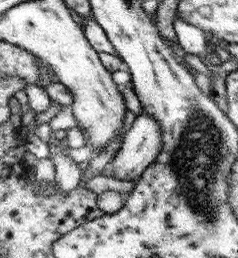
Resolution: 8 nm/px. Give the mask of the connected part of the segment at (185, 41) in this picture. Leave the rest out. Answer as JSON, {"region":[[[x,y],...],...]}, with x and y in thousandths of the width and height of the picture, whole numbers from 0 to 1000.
{"region":[[[748,66],[731,70],[727,112],[752,178],[773,190],[782,209],[807,209],[836,225],[861,221],[891,252],[924,252],[916,209],[874,178],[878,151],[866,128]]]}

